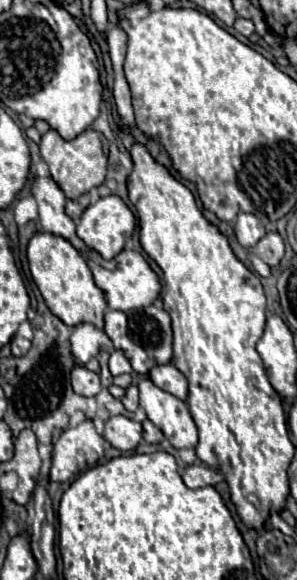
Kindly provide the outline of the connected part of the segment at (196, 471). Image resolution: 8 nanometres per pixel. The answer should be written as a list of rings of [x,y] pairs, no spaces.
[[[192,464],[184,470],[182,480],[188,488],[202,488],[202,486],[216,486],[218,482],[224,480],[224,476],[206,464]]]

